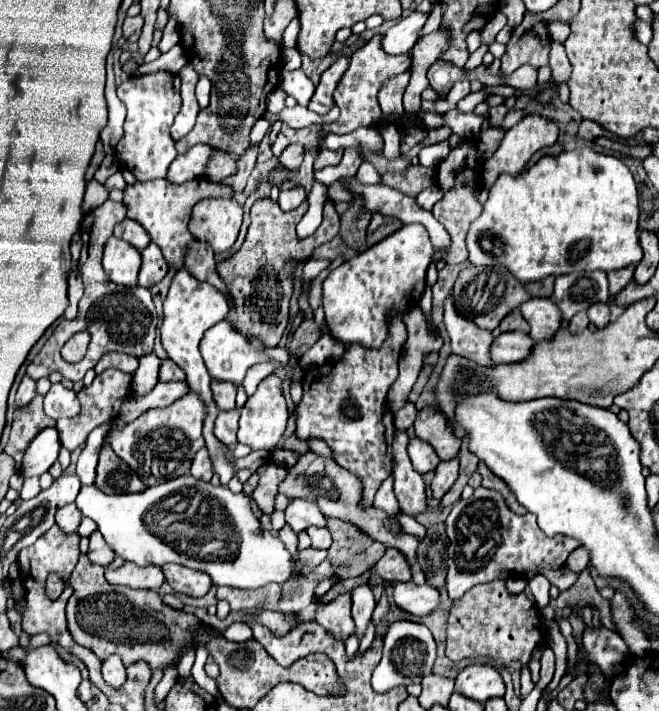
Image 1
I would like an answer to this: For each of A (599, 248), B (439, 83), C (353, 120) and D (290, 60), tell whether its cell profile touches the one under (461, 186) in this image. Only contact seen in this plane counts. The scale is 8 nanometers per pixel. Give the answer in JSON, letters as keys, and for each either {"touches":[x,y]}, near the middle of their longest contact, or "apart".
{"A":{"touches":[467,231]},"B":"apart","C":"apart","D":"apart"}

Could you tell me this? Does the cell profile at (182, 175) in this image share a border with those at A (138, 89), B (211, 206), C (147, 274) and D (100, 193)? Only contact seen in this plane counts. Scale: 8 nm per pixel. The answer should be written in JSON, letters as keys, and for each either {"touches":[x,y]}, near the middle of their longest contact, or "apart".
{"A":{"touches":[170,164]},"B":"apart","C":"apart","D":"apart"}

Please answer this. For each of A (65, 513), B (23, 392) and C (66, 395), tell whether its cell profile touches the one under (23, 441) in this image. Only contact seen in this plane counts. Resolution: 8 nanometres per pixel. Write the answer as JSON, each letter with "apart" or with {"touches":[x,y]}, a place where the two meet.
{"A":"apart","B":{"touches":[28,402]},"C":{"touches":[45,412]}}

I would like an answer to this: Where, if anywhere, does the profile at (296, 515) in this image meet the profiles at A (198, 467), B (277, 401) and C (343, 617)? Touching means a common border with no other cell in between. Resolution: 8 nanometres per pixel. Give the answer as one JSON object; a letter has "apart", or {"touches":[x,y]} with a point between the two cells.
{"A":"apart","B":"apart","C":"apart"}

